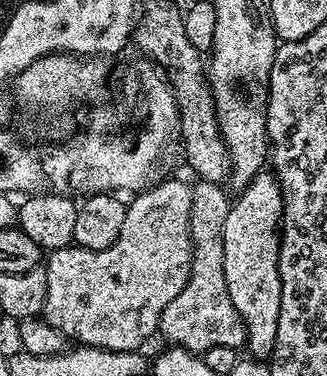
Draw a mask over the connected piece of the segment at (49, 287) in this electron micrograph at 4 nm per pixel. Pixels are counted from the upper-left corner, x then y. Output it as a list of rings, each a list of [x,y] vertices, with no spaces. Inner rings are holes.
[[[176,178],[164,181],[157,181],[147,190],[137,193],[133,202],[127,203],[122,232],[118,232],[118,240],[114,240],[110,248],[87,250],[73,244],[47,255],[44,266],[46,304],[42,318],[73,343],[99,350],[139,351],[140,345],[159,331],[160,317],[166,304],[186,288],[186,280],[192,271],[192,237],[188,231],[192,186]]]

